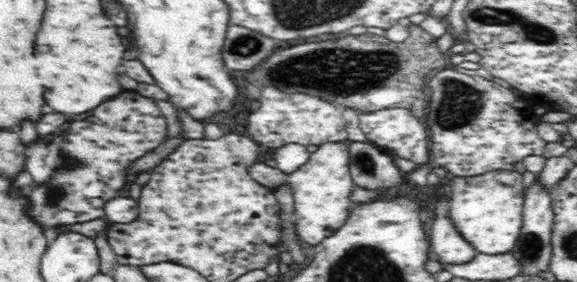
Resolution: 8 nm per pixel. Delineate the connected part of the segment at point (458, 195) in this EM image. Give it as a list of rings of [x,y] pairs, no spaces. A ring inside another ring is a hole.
[[[492,169],[488,173],[451,177],[448,216],[458,232],[474,245],[477,252],[511,252],[522,232],[525,202],[524,176],[515,169]]]

